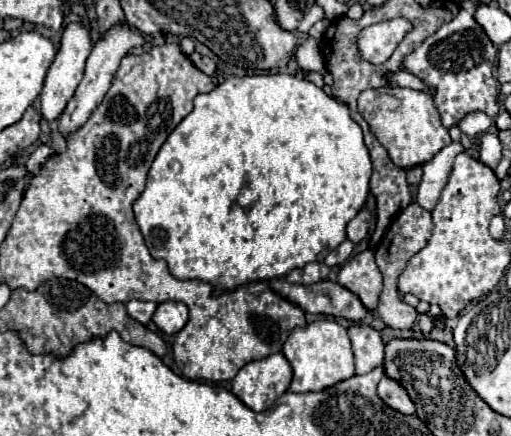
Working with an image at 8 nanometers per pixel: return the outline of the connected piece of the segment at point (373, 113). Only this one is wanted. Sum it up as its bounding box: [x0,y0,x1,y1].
[359,85,451,169]

